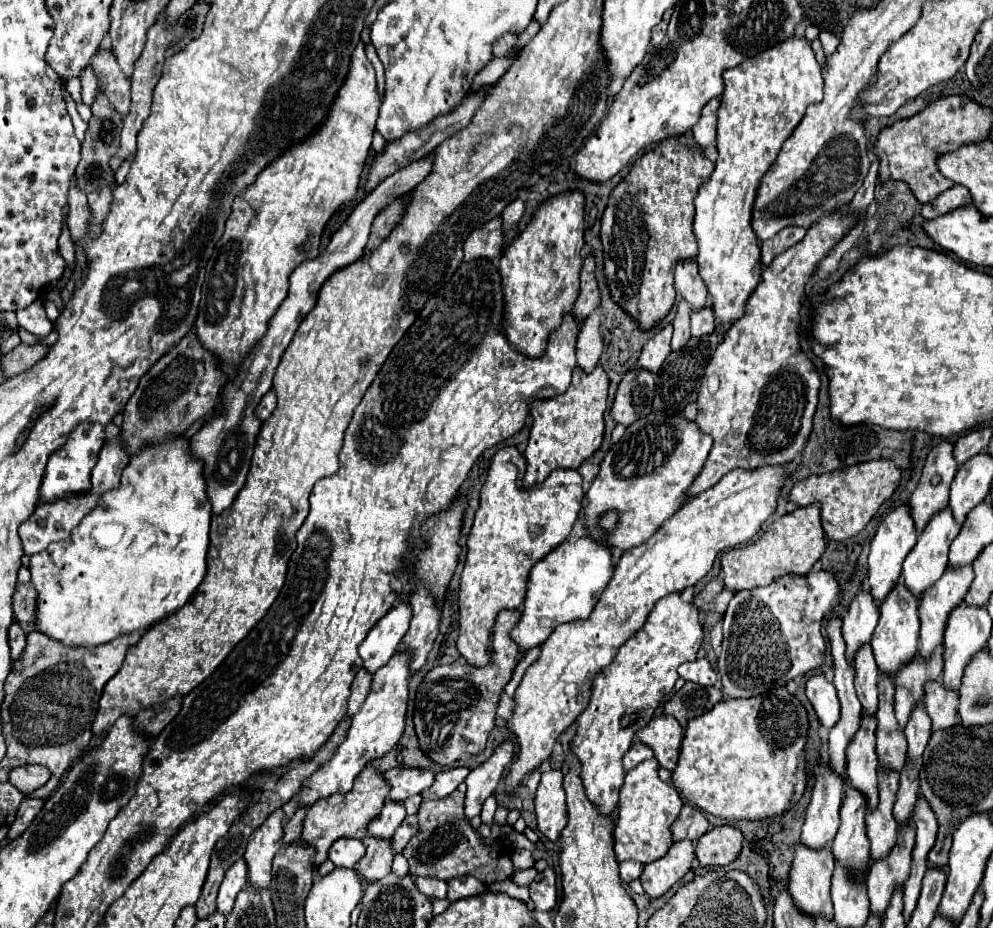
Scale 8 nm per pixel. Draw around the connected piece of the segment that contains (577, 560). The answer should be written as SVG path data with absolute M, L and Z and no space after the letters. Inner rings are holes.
M586 533L578 541L564 541L556 549L552 549L552 553L548 553L532 567L522 619L518 627L510 633L512 639L518 641L520 651L524 653L532 647L542 645L560 623L586 619L606 585L610 583L612 575L612 547L606 539L596 541L592 535Z

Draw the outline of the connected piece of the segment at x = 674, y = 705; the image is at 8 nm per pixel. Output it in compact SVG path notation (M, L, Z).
M686 683L680 691L676 691L664 705L664 713L672 715L680 721L682 727L694 717L708 713L718 701L722 701L722 691L716 687L702 687L694 683Z

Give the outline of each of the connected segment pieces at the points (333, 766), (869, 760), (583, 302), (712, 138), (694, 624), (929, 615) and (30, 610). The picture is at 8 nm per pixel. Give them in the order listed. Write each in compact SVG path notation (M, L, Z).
M396 651L392 659L374 673L372 691L366 697L362 709L354 715L352 725L348 729L346 741L336 749L334 757L324 763L304 785L300 791L300 803L310 807L314 801L334 795L334 793L348 793L356 775L374 759L386 755L402 737L406 725L406 709L408 709L408 683L412 679L410 673L410 653Z
M862 713L862 727L854 735L848 751L848 781L866 797L868 809L878 803L878 757L876 757L876 717Z
M590 253L584 259L584 267L582 267L582 275L580 275L580 281L582 281L580 295L574 303L574 313L580 321L586 319L600 303L600 289L598 289L598 279L596 279L594 271L596 271L596 261L594 261L594 255Z
M710 99L710 101L706 103L706 107L702 109L700 121L692 127L692 137L694 137L694 141L696 141L698 145L702 145L704 149L716 145L716 125L718 125L716 111L718 111L718 105L720 105L720 99Z
M670 593L656 603L642 631L620 647L610 667L596 675L592 699L586 711L576 719L576 735L570 745L582 765L580 777L586 795L604 815L612 813L618 803L618 793L626 777L622 757L630 749L634 735L638 729L650 723L664 697L664 691L674 689L678 665L684 661L696 661L702 639L704 633L698 607L694 603L682 601L680 593Z
M966 565L966 567L948 567L946 573L930 587L924 591L922 595L922 601L920 601L920 607L918 607L918 615L920 615L920 651L918 655L922 659L930 659L932 651L940 645L944 645L944 629L946 629L946 621L950 617L950 613L962 603L964 595L968 593L970 585L972 585L972 579L974 579L974 573L972 573L972 567Z
M18 583L16 591L12 595L12 607L14 607L14 617L20 623L32 623L34 621L34 585L32 583Z

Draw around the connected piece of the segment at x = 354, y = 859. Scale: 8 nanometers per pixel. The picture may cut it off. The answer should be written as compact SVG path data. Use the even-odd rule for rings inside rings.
M340 837L330 847L328 857L336 867L354 867L362 859L362 855L364 855L362 841L352 839L352 837Z

